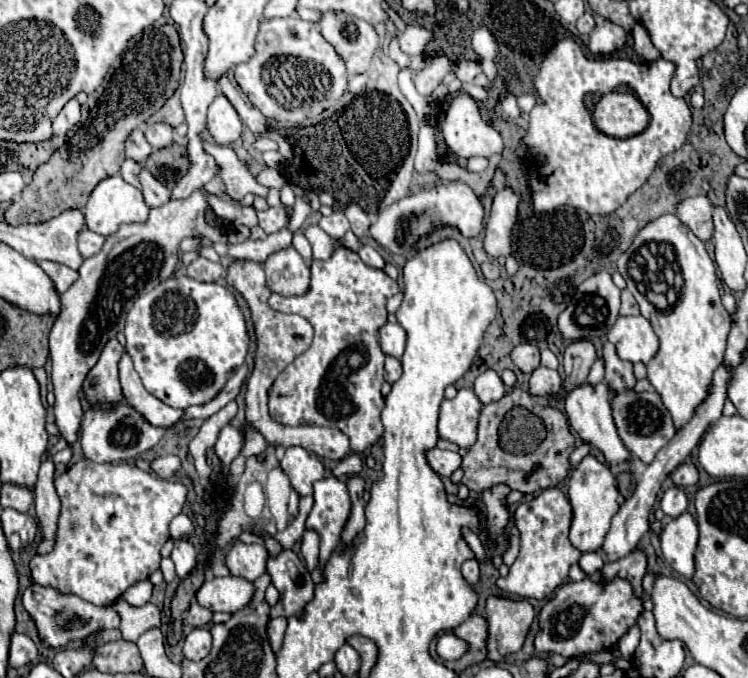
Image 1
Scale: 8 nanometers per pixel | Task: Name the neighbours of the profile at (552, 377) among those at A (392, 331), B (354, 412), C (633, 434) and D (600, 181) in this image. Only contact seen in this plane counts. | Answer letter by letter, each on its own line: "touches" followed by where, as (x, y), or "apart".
A: apart
B: apart
C: apart
D: apart

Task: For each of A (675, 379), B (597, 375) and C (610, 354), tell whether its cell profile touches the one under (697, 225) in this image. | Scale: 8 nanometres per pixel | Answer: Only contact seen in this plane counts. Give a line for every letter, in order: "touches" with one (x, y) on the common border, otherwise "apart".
A: touches (689, 228)
B: apart
C: apart

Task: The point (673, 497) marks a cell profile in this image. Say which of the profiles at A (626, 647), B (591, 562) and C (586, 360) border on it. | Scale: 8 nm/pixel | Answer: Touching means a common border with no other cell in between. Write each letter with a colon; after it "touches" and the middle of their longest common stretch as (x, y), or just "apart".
A: apart
B: apart
C: apart

